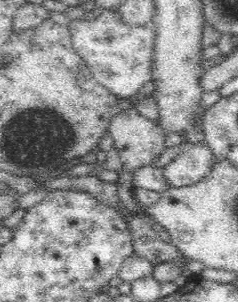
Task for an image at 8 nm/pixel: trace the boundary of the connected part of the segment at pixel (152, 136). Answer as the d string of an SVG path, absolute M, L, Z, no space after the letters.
M132 104L128 109L121 110L117 116L111 119L108 126L108 134L113 140L113 147L119 153L122 170L124 172L135 172L137 168L149 167L155 159L166 150L165 132L156 121L141 116Z

